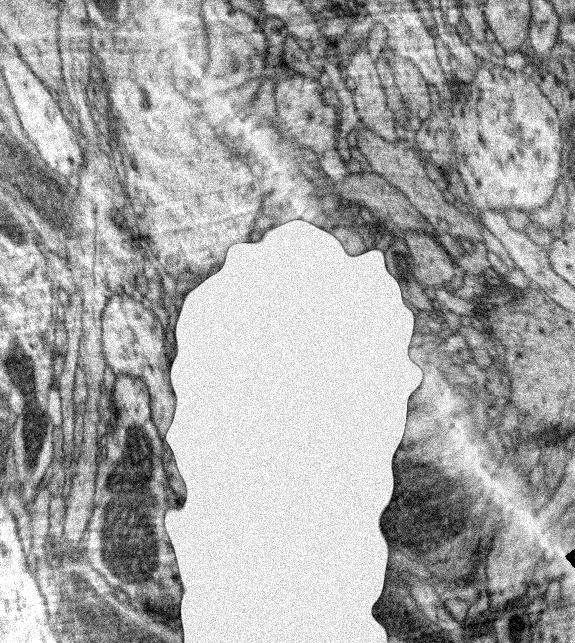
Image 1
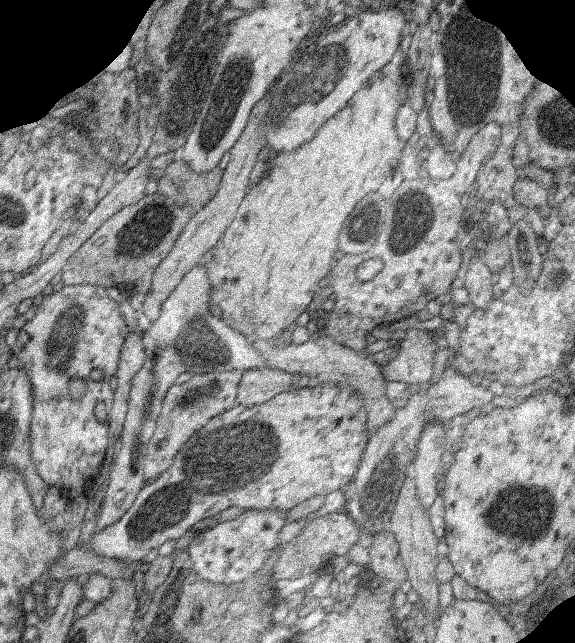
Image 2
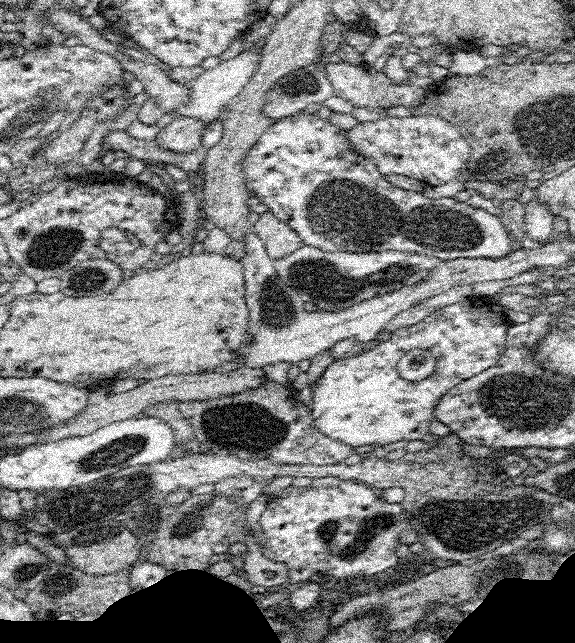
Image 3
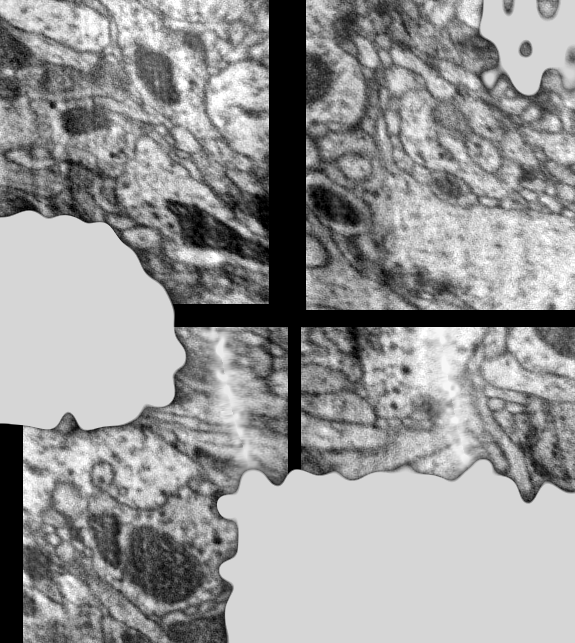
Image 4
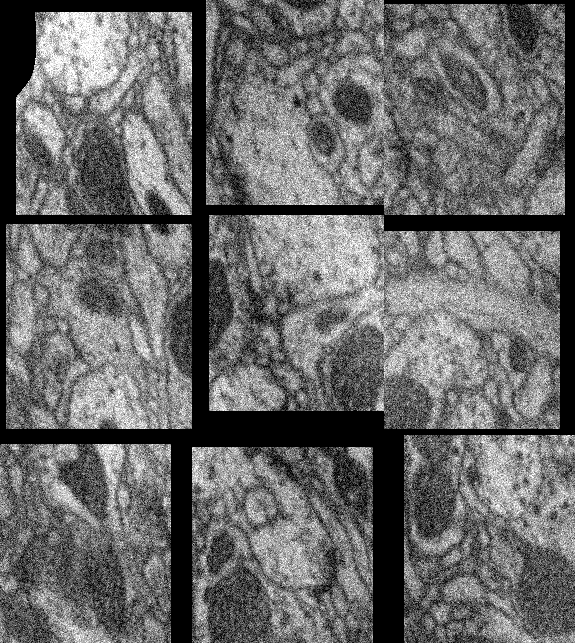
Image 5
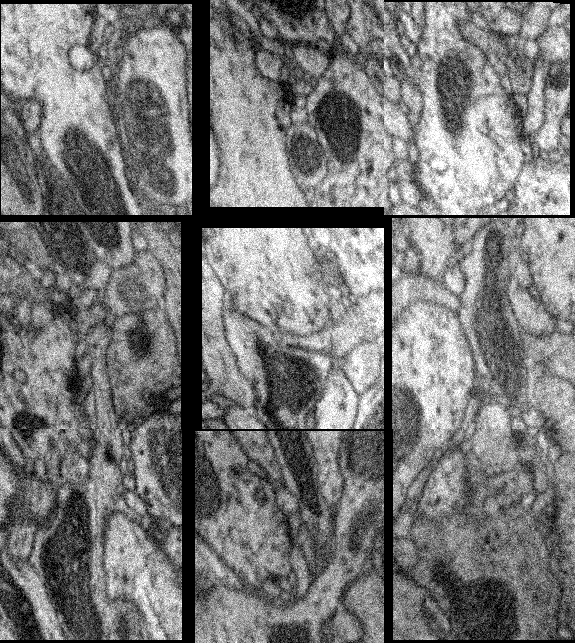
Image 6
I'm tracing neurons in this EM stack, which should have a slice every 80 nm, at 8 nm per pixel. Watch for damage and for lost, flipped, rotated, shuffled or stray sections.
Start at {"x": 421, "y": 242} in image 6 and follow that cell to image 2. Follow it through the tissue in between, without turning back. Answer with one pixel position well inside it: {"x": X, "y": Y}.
{"x": 413, "y": 367}

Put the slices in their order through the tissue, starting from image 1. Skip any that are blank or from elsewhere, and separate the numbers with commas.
1, 4, 5, 3, 2, 6

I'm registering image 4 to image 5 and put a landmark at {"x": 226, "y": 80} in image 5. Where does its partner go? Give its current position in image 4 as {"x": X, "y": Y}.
{"x": 342, "y": 228}

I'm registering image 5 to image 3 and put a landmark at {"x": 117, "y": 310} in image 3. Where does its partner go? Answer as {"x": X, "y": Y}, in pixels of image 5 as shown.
{"x": 298, "y": 171}

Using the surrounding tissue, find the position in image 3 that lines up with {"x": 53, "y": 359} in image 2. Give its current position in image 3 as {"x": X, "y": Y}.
{"x": 409, "y": 403}

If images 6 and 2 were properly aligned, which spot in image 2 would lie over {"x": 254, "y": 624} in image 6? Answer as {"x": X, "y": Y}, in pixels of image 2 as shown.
{"x": 16, "y": 507}

